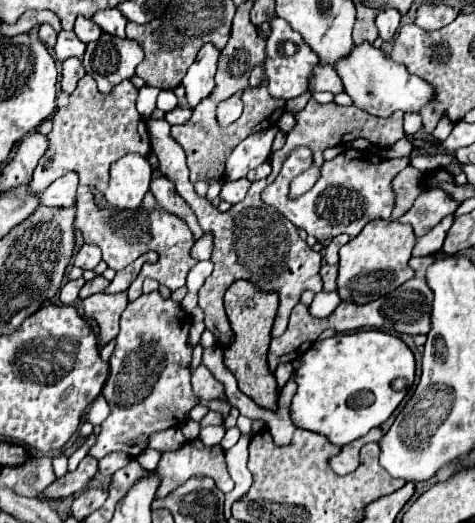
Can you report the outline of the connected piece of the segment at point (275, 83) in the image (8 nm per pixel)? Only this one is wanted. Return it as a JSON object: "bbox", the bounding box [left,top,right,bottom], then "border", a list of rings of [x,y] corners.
{"bbox":[249,16,319,100],"border":[[[277,16],[269,18],[269,26],[271,26],[271,36],[267,38],[267,50],[265,50],[265,62],[263,66],[257,66],[251,72],[249,78],[249,86],[257,88],[263,80],[263,76],[267,78],[267,90],[271,98],[281,98],[281,100],[291,100],[297,98],[303,92],[309,92],[309,78],[313,74],[313,68],[319,64],[319,58],[315,54],[311,54],[311,48],[307,48],[307,44],[303,42],[303,38],[293,32],[289,28],[289,24]]]}

